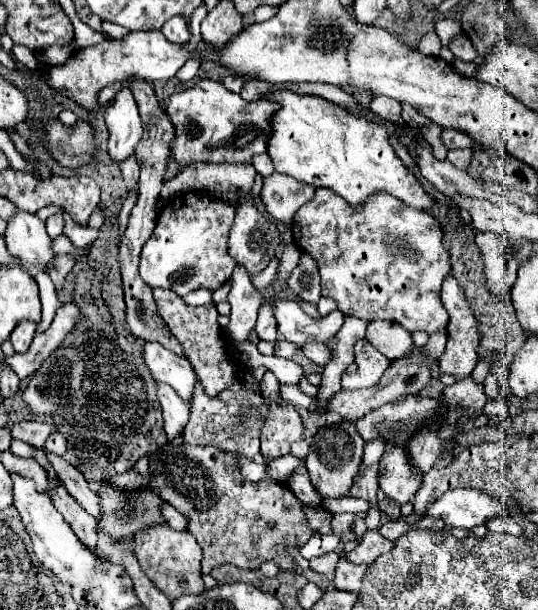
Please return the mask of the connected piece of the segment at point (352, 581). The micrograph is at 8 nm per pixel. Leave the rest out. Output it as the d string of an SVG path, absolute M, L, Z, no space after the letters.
M340 559L336 573L334 573L334 587L340 591L350 591L350 593L360 593L362 587L362 579L366 573L368 565L352 565L348 559Z

